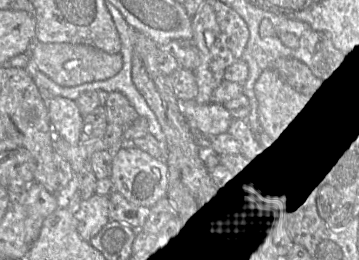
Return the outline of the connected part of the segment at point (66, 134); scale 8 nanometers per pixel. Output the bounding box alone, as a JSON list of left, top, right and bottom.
[47,96,83,145]

